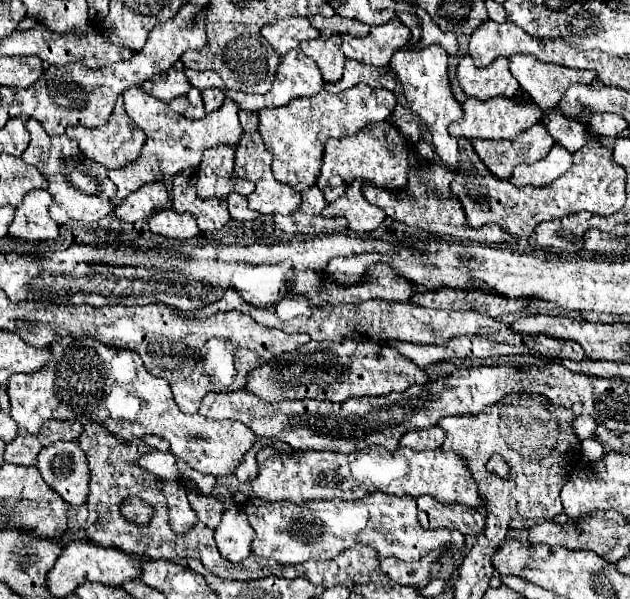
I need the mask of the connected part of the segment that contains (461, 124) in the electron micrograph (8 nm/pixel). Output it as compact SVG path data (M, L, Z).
M468 98L462 104L462 112L464 112L462 118L452 122L448 132L454 138L466 138L466 140L476 140L476 138L492 138L492 140L508 138L508 140L512 140L542 118L542 110L538 108L538 104L512 104L512 98L510 100L496 98L496 100L486 100L486 102Z

